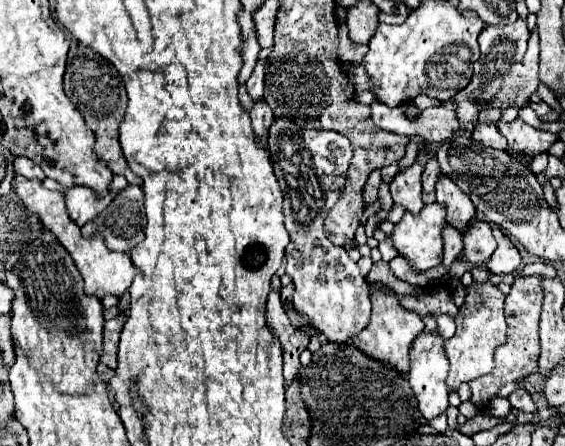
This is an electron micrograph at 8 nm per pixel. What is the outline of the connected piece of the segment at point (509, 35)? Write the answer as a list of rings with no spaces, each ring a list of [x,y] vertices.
[[[517,19],[511,25],[503,25],[503,27],[485,27],[479,35],[479,45],[481,45],[481,57],[475,63],[475,71],[473,71],[473,79],[471,83],[459,93],[455,95],[457,99],[457,117],[461,123],[477,123],[479,121],[479,113],[477,107],[481,103],[485,103],[487,99],[491,99],[501,83],[503,83],[503,75],[507,75],[507,69],[517,63],[519,59],[523,59],[525,51],[527,51],[527,39],[529,39],[529,29],[527,29],[527,21],[525,19]]]

